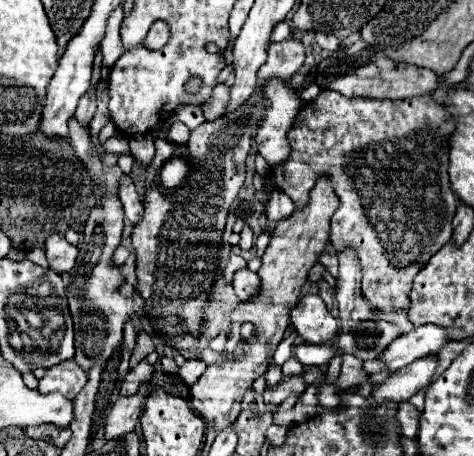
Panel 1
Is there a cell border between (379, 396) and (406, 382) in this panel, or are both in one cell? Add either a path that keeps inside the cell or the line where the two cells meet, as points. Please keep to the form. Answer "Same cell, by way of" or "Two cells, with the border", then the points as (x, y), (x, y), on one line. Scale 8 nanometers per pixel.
Same cell, by way of (392, 389)

